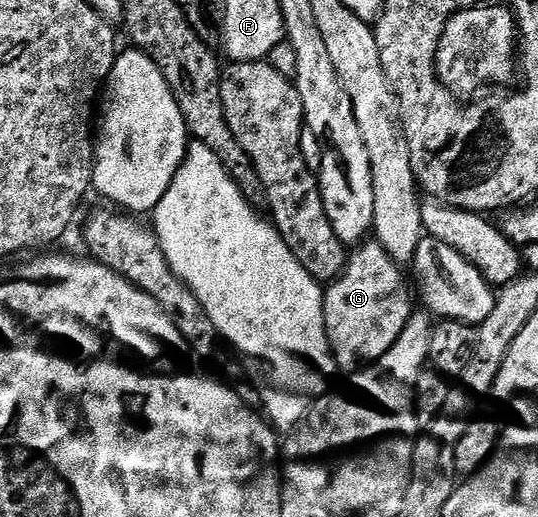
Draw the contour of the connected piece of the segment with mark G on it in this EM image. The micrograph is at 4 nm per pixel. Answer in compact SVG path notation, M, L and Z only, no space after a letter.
M367 240L350 251L343 274L326 287L323 296L325 328L331 345L331 355L335 357L336 367L340 371L354 372L374 366L381 360L381 356L385 356L385 352L389 352L389 348L393 348L393 344L397 344L397 336L401 336L413 313L413 290L408 279L406 278L407 282L403 279L403 273L393 256L389 256L389 252L385 252L379 242Z

